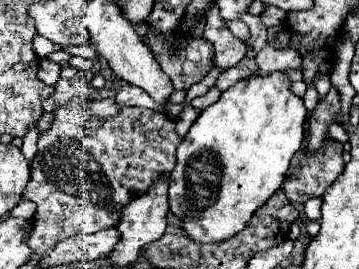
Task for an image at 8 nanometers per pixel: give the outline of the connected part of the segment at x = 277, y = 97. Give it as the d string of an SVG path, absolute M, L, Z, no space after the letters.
M270 72L266 76L250 76L250 78L242 78L238 80L232 88L224 90L222 96L218 98L218 102L214 102L212 106L208 106L206 110L202 110L202 114L196 118L196 122L192 124L192 128L188 130L186 138L182 140L182 144L178 146L178 162L168 178L170 182L170 188L168 188L168 196L170 196L170 210L182 220L182 228L188 232L188 236L196 242L220 242L220 240L226 240L230 236L234 236L236 232L240 232L246 222L252 218L252 214L262 206L262 202L266 202L284 182L286 178L286 170L290 168L290 160L294 158L294 154L302 148L302 142L306 138L306 116L308 116L308 110L304 106L304 100L300 96L296 96L292 90L292 80L288 78L286 72Z

